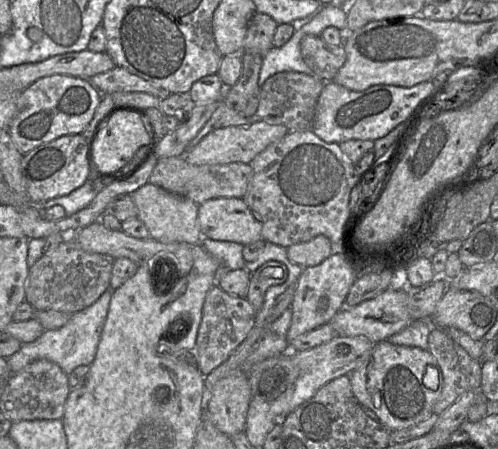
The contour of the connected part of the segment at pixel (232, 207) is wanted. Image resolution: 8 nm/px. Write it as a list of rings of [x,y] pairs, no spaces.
[[[220,197],[198,205],[203,237],[247,245],[262,239],[262,223],[242,198]]]

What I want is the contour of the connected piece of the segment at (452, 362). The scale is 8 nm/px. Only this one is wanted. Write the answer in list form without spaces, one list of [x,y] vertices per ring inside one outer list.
[[[432,326],[428,351],[437,360],[443,374],[442,391],[432,407],[433,413],[439,415],[463,393],[480,389],[482,361],[473,359],[438,326]]]

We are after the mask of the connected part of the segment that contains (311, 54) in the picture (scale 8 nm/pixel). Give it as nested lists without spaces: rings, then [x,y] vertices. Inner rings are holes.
[[[305,35],[300,48],[305,63],[324,82],[333,80],[346,61],[343,44],[329,45],[320,36]]]

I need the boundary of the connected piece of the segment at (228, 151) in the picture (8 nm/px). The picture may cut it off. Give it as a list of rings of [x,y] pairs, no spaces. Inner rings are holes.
[[[255,121],[246,125],[219,128],[206,135],[193,149],[187,150],[185,160],[194,165],[214,165],[242,162],[249,164],[268,145],[282,139],[290,130],[284,125]]]

